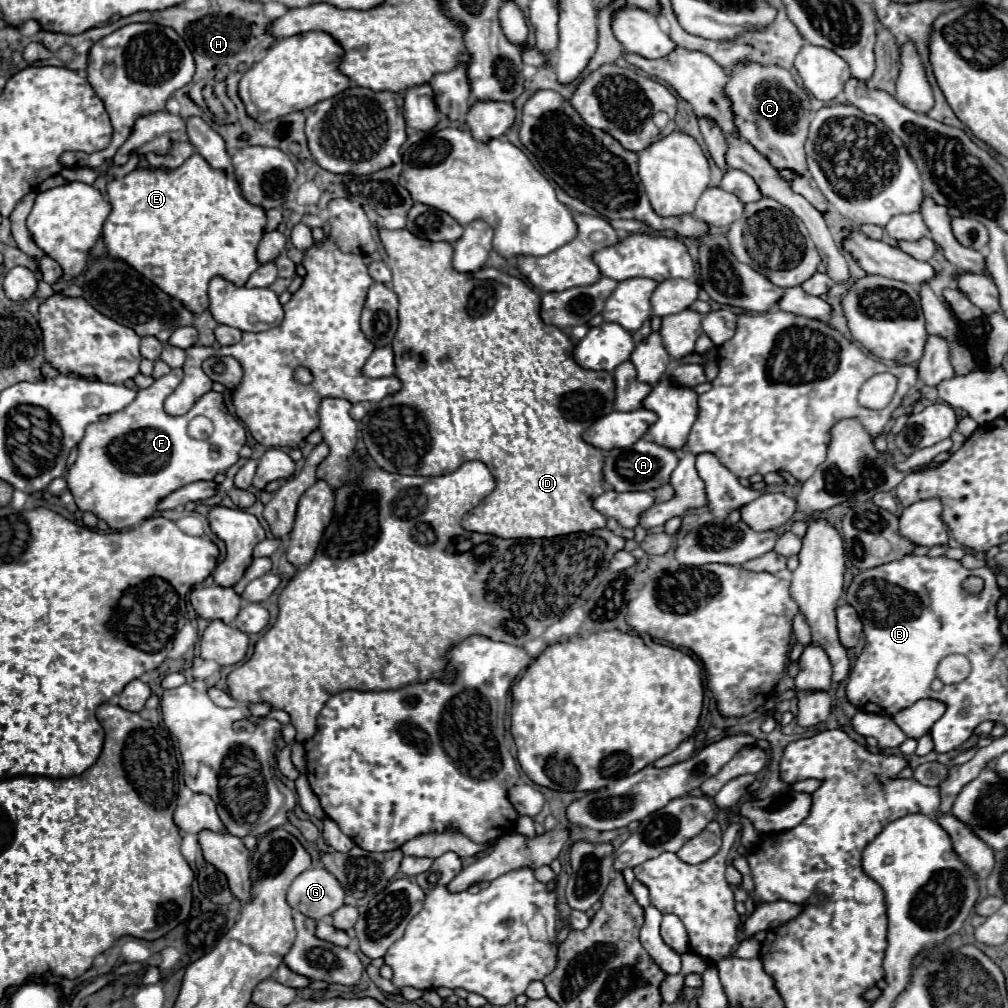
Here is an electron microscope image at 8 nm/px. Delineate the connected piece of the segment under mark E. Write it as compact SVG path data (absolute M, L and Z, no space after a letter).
M193 153L177 169L135 169L121 179L111 179L107 183L107 197L111 215L103 223L103 241L109 253L129 261L143 277L171 297L177 297L195 315L209 307L207 285L215 275L243 287L259 267L257 245L265 233L265 211L249 205L241 197L237 181L225 171L213 169L199 153Z

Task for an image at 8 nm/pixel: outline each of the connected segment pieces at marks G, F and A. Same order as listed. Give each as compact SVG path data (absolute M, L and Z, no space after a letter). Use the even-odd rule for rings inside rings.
M323 867L303 871L289 887L287 903L313 919L323 919L343 905L343 889L335 875Z
M171 369L169 375L155 379L151 387L139 389L133 403L129 403L125 409L111 413L107 419L103 417L85 429L85 435L77 445L77 459L65 477L69 483L69 491L73 493L75 503L81 511L91 511L93 515L103 519L111 529L129 529L141 523L143 519L153 517L157 513L157 501L161 501L161 497L193 481L211 481L217 473L225 473L231 465L239 461L239 449L245 445L245 429L233 415L225 413L221 393L205 393L193 405L193 409L181 417L171 417L163 411L165 397L171 395L171 391L179 383L181 369ZM197 415L205 415L213 421L213 433L203 441L191 439L187 435L187 423Z
M639 439L635 445L625 449L611 449L605 457L603 465L603 479L615 489L615 491L653 491L665 483L669 483L669 477L673 469L677 467L677 455L675 451L661 447L649 439Z

